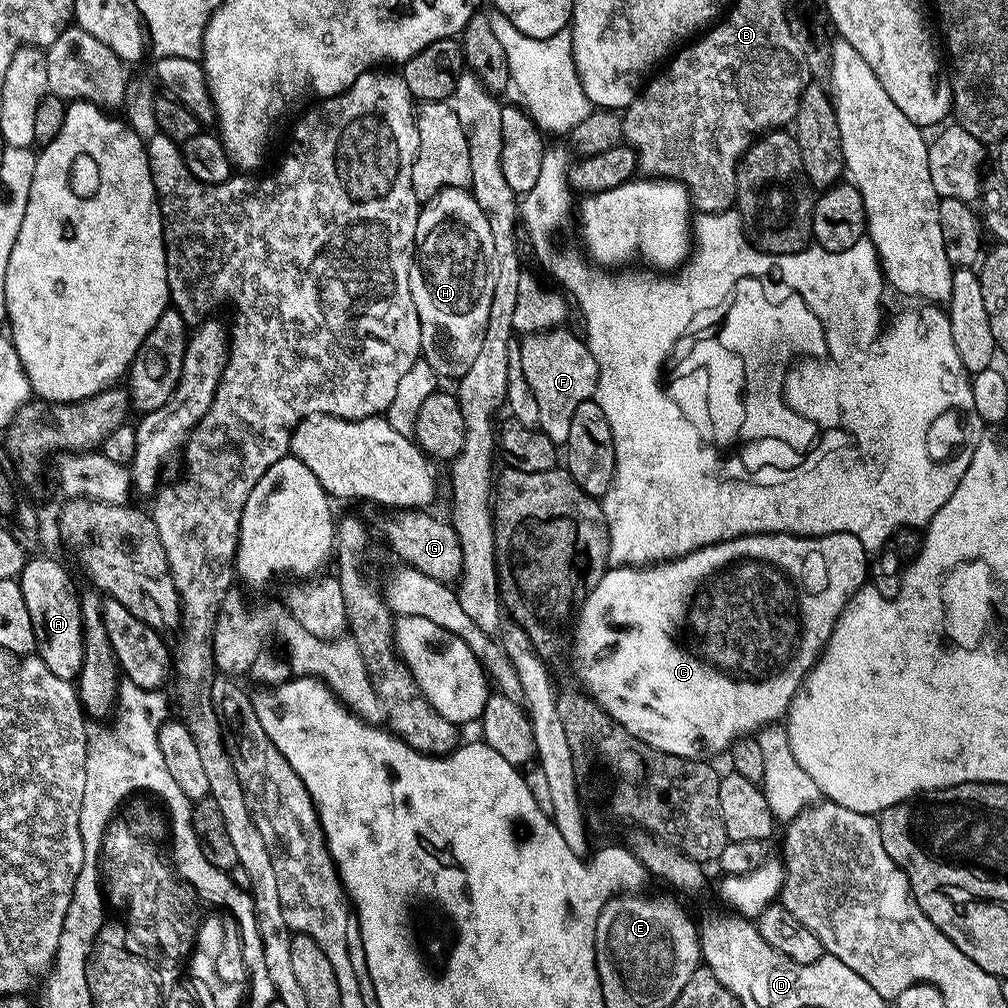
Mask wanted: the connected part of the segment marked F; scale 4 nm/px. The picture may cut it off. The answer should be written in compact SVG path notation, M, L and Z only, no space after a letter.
M540 330L528 334L518 349L522 362L522 370L526 374L526 382L536 399L540 422L539 431L546 433L558 446L563 445L570 434L570 418L574 418L574 410L584 400L593 399L598 388L600 367L587 343L576 336L567 336L560 330Z

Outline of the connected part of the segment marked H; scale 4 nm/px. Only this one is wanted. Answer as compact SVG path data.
M444 188L421 207L416 227L416 255L412 257L410 290L418 310L422 330L423 359L441 377L460 378L474 363L482 347L483 335L490 318L491 299L494 298L496 270L494 267L493 235L486 215L478 206L471 191L463 188Z

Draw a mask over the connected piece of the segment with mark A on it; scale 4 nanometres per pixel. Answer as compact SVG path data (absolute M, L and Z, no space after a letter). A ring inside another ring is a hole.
M40 556L37 560L29 559L20 571L18 583L22 590L22 598L26 598L26 608L30 610L30 622L34 626L36 652L46 662L46 667L58 678L75 681L80 675L80 667L84 661L84 627L82 626L82 610L80 609L81 593L76 592L76 584L72 576L56 560L47 560Z

